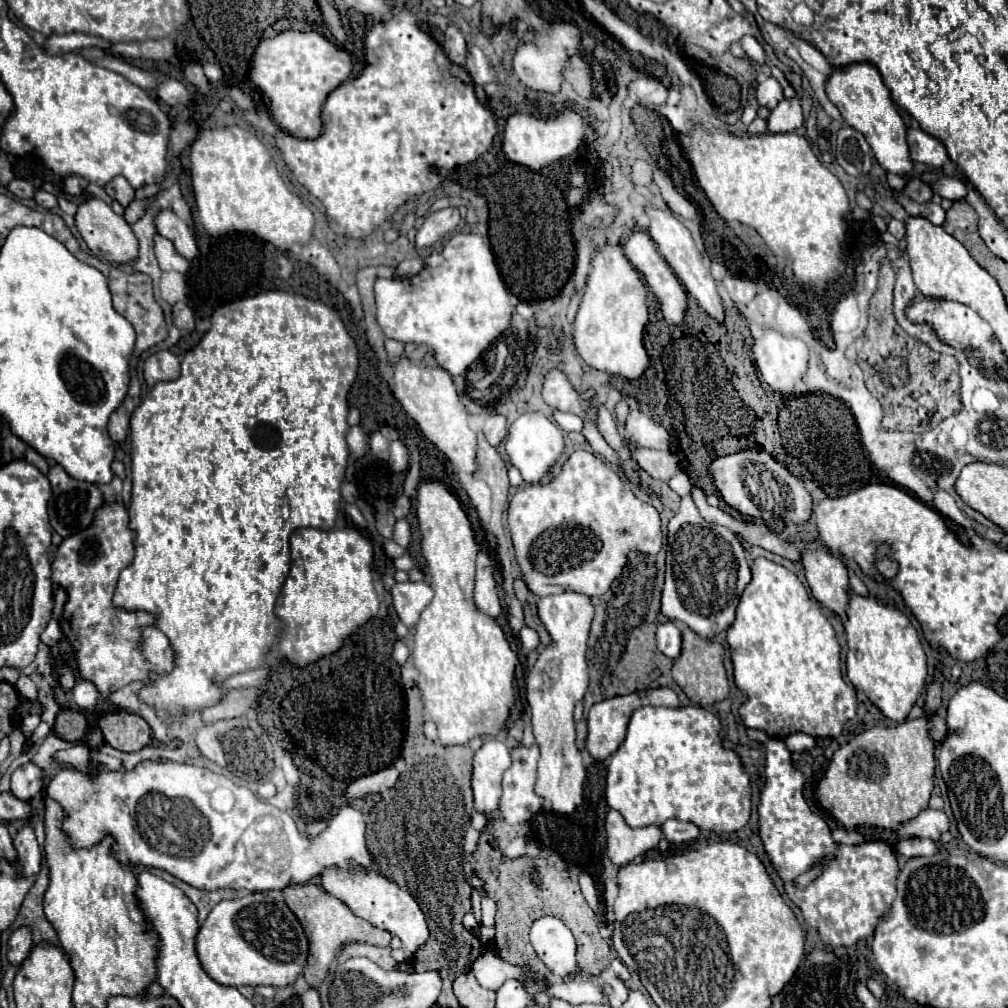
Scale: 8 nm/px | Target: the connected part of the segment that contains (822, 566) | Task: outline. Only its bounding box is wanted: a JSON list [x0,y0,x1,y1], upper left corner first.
[802,549,850,615]

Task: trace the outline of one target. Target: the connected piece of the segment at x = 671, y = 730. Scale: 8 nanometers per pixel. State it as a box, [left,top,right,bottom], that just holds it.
[606,705,752,833]

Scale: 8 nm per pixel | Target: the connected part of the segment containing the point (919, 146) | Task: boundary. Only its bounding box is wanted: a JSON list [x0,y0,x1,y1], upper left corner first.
[908,127,948,169]

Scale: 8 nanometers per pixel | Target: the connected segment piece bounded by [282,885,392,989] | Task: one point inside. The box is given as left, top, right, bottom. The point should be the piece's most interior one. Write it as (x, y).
(329, 924)

